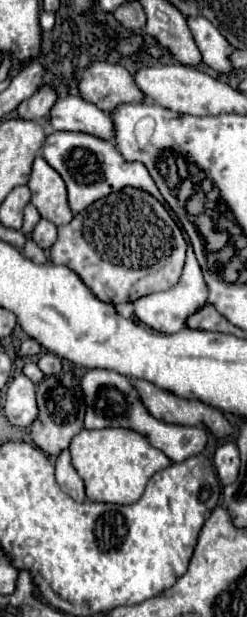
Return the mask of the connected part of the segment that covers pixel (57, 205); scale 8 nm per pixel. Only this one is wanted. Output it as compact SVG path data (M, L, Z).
M40 155L32 165L28 189L32 191L32 205L44 219L54 223L56 227L72 221L74 215L66 201L64 181Z

